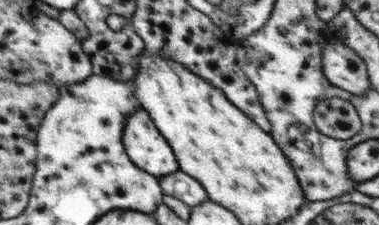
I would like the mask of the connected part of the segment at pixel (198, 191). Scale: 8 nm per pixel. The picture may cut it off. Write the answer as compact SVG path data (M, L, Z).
M181 170L158 177L158 179L161 181L162 192L165 195L174 196L192 208L208 200L207 192L201 183Z

